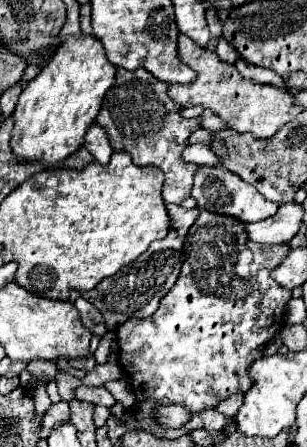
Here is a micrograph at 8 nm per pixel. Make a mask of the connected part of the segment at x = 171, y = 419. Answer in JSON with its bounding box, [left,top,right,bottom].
[158,405,190,427]

